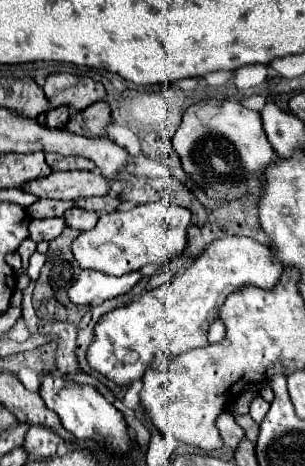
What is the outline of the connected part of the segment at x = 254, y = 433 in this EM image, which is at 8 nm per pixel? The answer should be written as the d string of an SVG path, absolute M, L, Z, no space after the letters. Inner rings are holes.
M236 415L234 419L236 419L236 423L244 429L246 437L248 437L252 443L256 443L256 437L258 437L258 423L256 423L252 417L248 417L248 415Z

